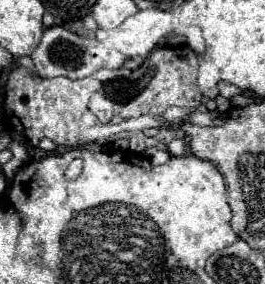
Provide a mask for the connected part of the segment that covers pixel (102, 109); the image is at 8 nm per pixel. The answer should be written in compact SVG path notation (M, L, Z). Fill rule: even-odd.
M96 94L96 96L90 100L88 110L90 110L102 124L112 122L112 118L114 118L114 102L108 100L108 98L102 96L102 94Z

